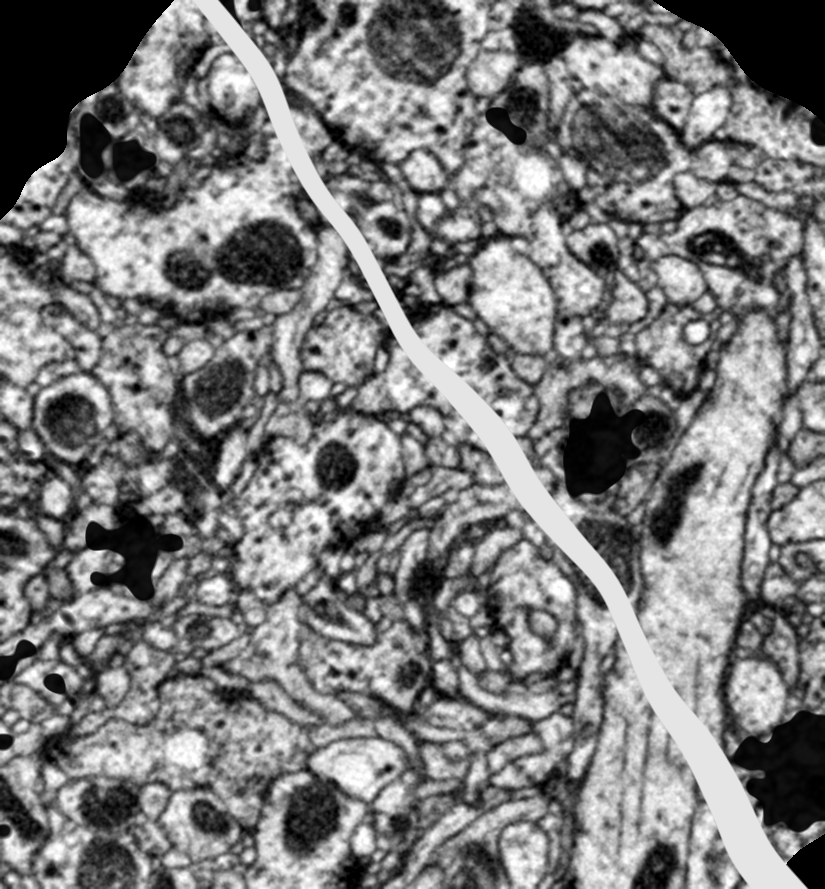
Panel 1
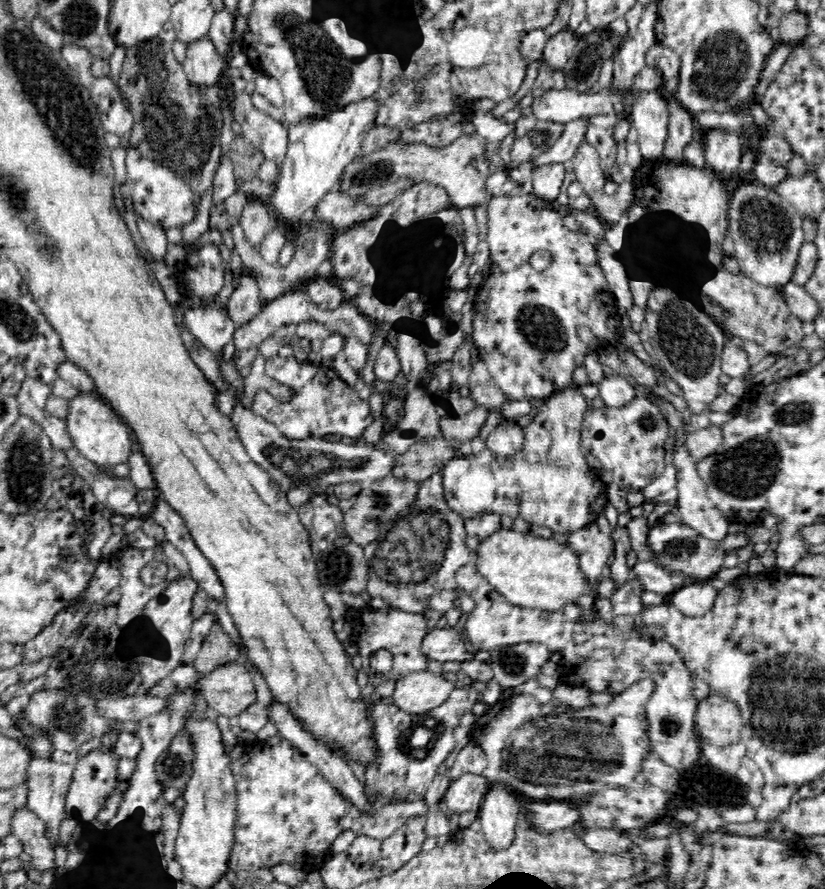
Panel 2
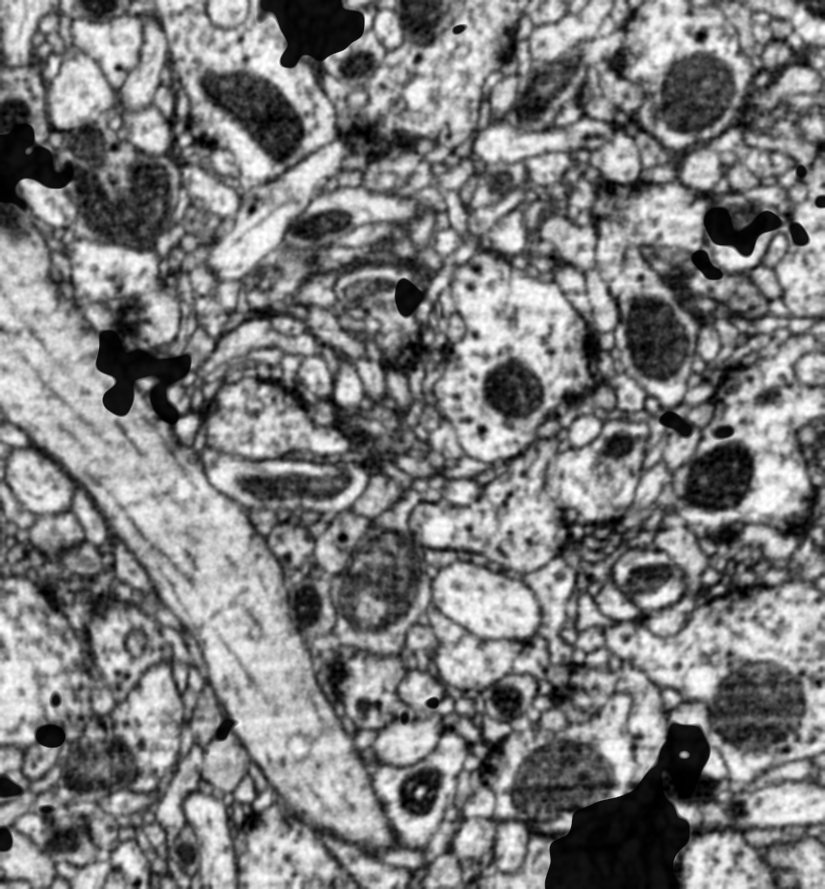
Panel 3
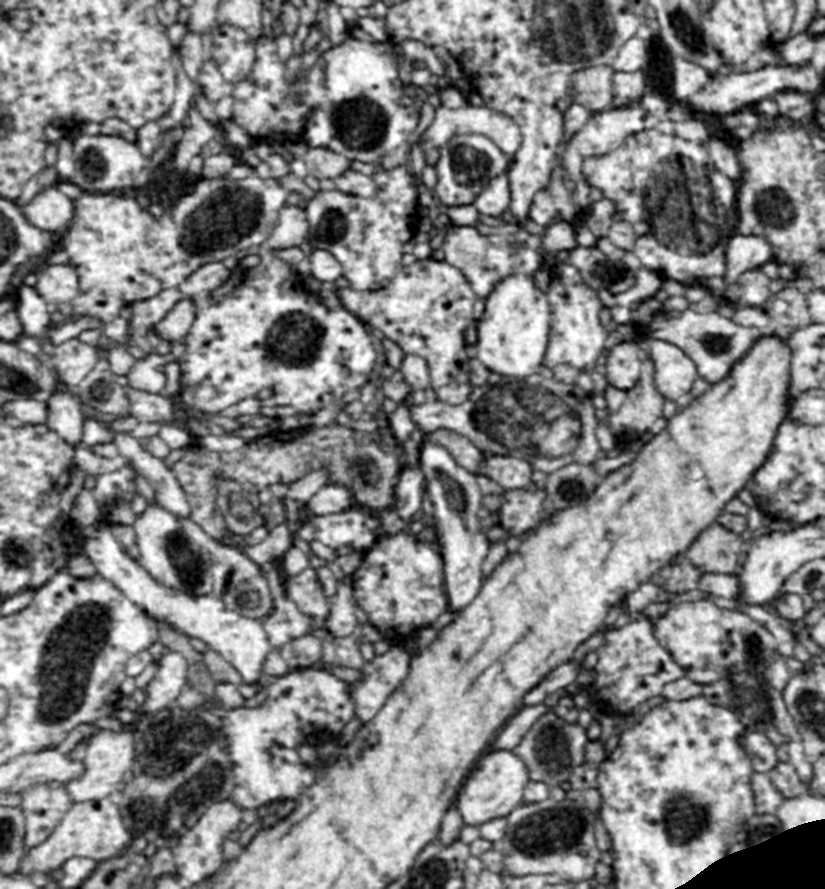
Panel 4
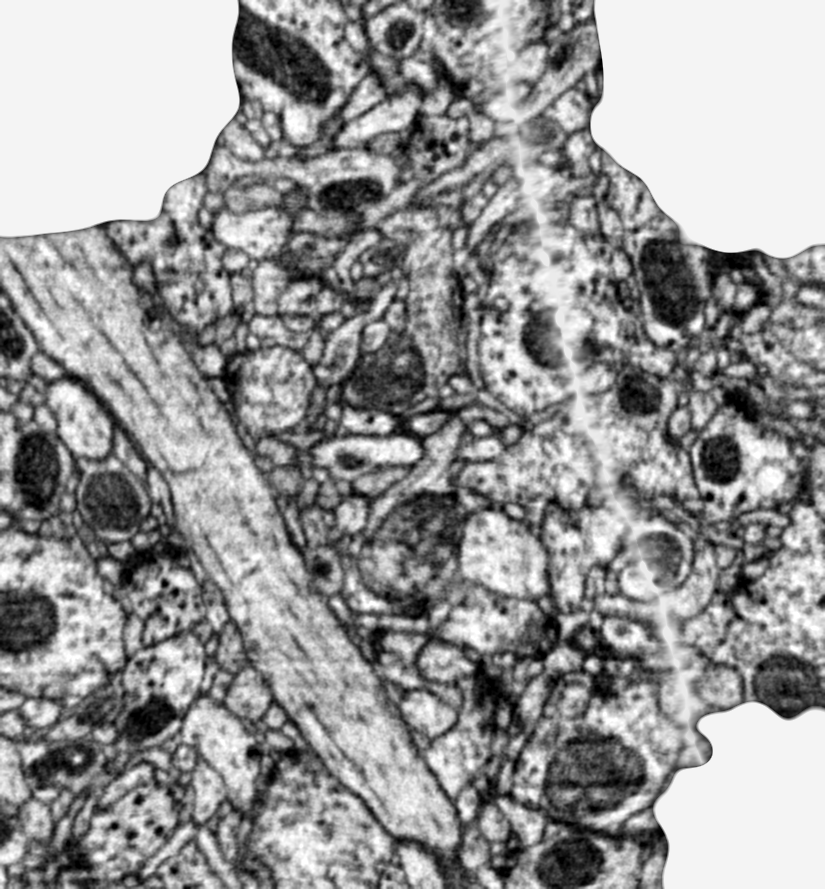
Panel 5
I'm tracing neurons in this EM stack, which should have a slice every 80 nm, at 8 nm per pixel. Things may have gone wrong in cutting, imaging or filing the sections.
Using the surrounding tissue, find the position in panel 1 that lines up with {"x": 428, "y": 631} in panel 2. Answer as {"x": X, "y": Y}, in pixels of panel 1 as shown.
{"x": 636, "y": 325}

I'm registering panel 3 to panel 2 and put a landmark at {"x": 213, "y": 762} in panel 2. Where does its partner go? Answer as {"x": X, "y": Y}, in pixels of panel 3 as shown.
{"x": 219, "y": 842}

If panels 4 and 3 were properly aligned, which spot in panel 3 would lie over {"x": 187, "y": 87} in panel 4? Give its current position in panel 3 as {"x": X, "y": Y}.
{"x": 795, "y": 321}

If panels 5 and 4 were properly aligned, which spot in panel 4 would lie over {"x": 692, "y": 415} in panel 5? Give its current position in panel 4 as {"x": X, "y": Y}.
{"x": 330, "y": 166}

